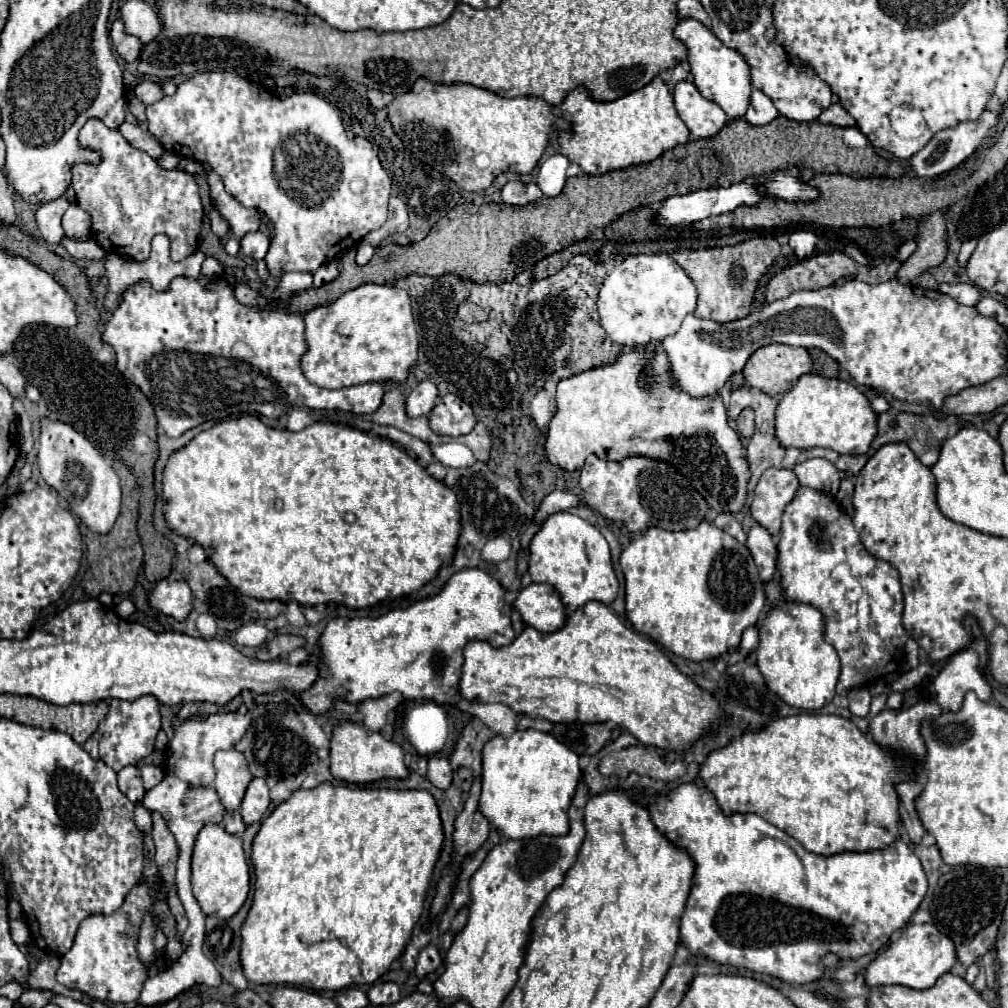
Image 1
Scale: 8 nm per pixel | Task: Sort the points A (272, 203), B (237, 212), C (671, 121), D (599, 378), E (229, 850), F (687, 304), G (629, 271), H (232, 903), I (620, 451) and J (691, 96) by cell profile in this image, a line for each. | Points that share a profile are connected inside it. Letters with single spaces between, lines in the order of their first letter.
A
B
C
D I
E H
F G
J

